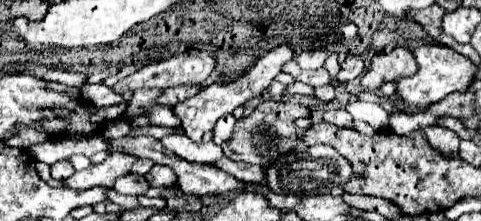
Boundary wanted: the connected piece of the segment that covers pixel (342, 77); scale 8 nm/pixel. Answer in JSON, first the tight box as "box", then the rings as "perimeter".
{"box":[337,58,365,82],"perimeter":[[[347,58],[343,64],[341,64],[341,70],[337,72],[337,80],[339,82],[351,82],[351,80],[355,80],[357,76],[361,76],[361,72],[363,72],[363,68],[365,68],[365,62],[361,60],[361,58]]]}

